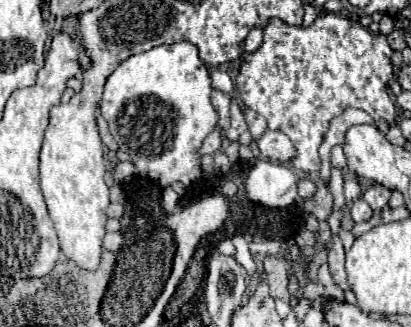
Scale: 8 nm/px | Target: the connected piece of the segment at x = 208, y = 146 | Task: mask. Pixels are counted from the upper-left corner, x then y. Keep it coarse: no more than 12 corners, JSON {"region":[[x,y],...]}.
{"region":[[216,127],[202,143],[200,155],[214,155],[222,147]]}

